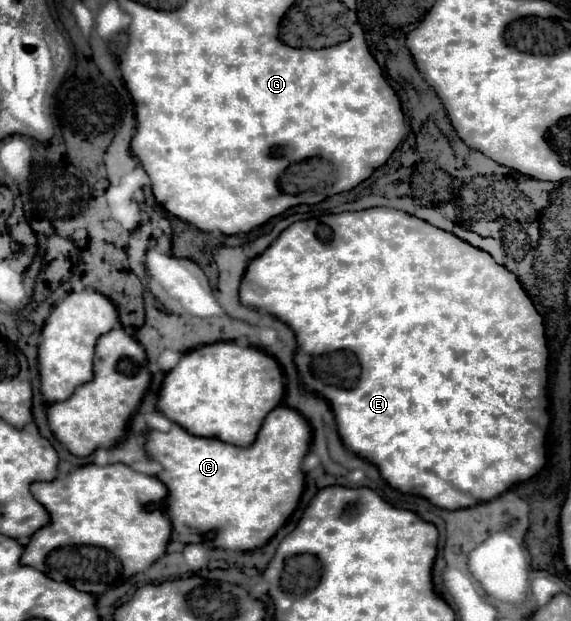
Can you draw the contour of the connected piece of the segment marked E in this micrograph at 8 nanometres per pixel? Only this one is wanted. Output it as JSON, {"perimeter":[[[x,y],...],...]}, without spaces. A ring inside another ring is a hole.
{"perimeter":[[[373,207],[365,211],[325,215],[319,219],[297,221],[289,225],[261,255],[249,261],[239,285],[239,299],[245,307],[261,309],[285,325],[289,325],[297,339],[293,355],[301,389],[323,397],[335,415],[337,433],[347,451],[373,463],[389,487],[405,495],[419,495],[441,509],[473,507],[505,493],[513,483],[527,481],[547,461],[545,429],[549,429],[547,413],[547,341],[543,331],[543,319],[535,311],[531,299],[523,291],[521,283],[505,267],[497,265],[493,257],[469,243],[457,239],[427,221],[421,221],[405,211]]]}

